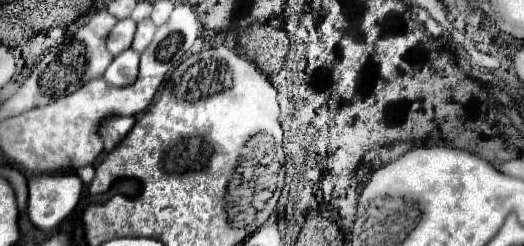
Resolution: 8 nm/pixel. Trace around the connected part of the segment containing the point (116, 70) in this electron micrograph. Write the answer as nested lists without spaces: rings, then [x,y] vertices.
[[[129,48],[113,58],[103,78],[107,84],[113,84],[113,88],[123,88],[137,80],[137,72],[139,72],[139,54],[133,48]]]

